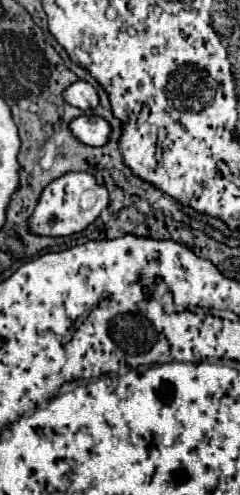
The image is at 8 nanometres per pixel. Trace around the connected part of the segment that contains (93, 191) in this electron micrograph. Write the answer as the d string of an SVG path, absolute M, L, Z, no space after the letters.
M65 173L63 177L51 181L43 189L33 215L27 219L29 231L33 235L43 235L43 237L75 235L87 229L99 217L99 213L107 209L107 205L109 205L109 193L105 187L97 185L91 173Z

